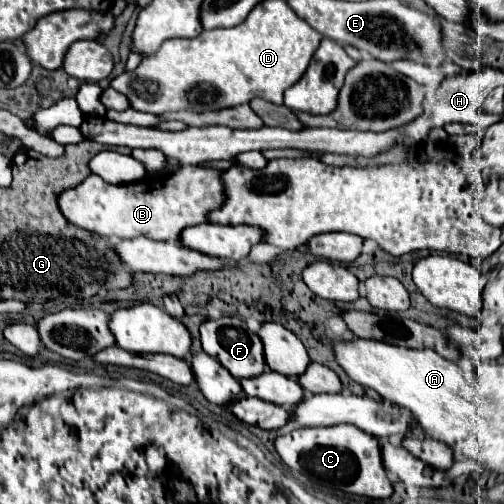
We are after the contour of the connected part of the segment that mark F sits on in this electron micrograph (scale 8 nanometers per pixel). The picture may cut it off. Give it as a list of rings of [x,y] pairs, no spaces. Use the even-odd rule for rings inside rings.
[[[222,316],[218,320],[206,320],[200,326],[202,336],[202,350],[216,358],[234,378],[252,378],[262,374],[264,370],[264,352],[260,338],[248,330],[244,320],[238,320],[236,316]]]

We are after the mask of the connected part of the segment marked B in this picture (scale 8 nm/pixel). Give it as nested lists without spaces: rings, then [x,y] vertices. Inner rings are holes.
[[[184,166],[158,180],[118,186],[90,174],[84,182],[80,182],[80,186],[64,190],[58,198],[58,206],[68,222],[102,238],[146,236],[152,240],[174,242],[186,226],[206,222],[206,214],[224,202],[224,188],[220,184],[220,170],[204,170],[200,166]]]

